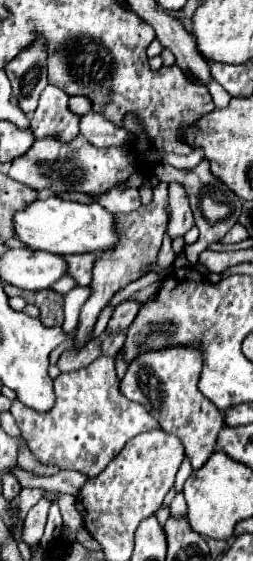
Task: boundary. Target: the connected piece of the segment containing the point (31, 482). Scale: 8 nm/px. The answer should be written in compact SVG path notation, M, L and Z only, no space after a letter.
M16 466L16 476L24 488L44 488L52 492L68 492L68 494L78 494L82 490L82 484L88 480L86 474L74 472L74 470L64 470L54 476L34 476L30 472L24 472Z

